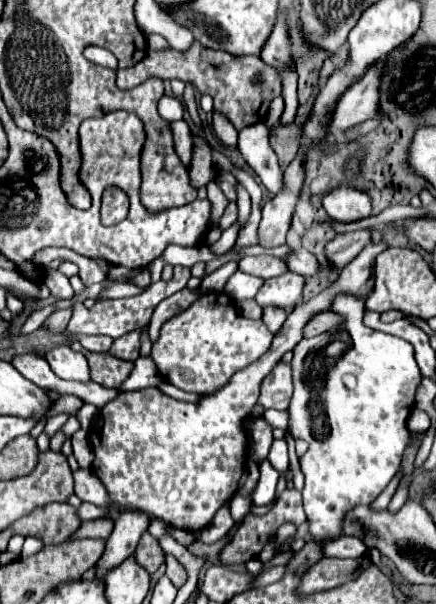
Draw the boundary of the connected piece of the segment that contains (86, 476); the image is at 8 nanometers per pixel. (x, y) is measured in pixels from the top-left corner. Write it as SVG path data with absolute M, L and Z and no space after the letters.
M79 468L73 472L73 480L75 480L75 494L91 504L97 506L107 506L109 498L105 488L101 486L101 480L95 476L95 472L91 468Z

